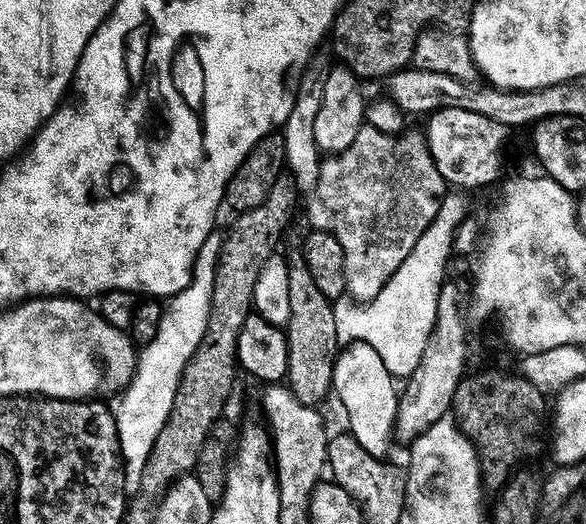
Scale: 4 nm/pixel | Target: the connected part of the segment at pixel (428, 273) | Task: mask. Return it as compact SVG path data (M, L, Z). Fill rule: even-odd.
M444 198L443 204L434 221L421 233L417 245L413 245L413 253L405 257L401 269L393 273L393 277L377 293L375 299L368 303L356 303L350 297L334 300L335 320L337 321L337 337L340 344L364 342L377 349L378 356L385 363L391 376L396 380L406 380L421 361L427 342L435 328L437 317L437 299L439 289L445 282L443 274L447 271L447 258L453 255L455 232L468 214L467 203L463 199Z

